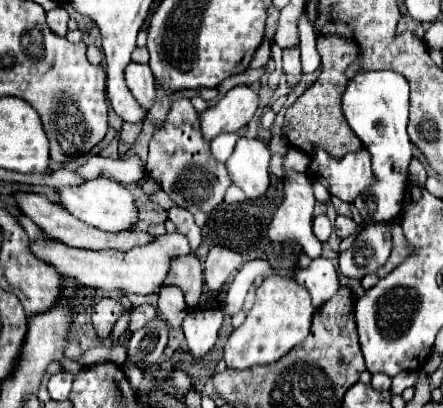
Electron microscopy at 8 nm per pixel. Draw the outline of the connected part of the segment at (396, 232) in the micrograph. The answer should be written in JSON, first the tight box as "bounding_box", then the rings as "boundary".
{"bounding_box":[375,224,407,278],"boundary":[[[395,224],[393,226],[393,252],[391,252],[391,258],[387,260],[387,264],[375,272],[378,278],[383,278],[385,274],[389,274],[403,258],[407,256],[407,246],[405,246],[405,238],[403,238],[403,232],[401,232],[401,226]]]}

